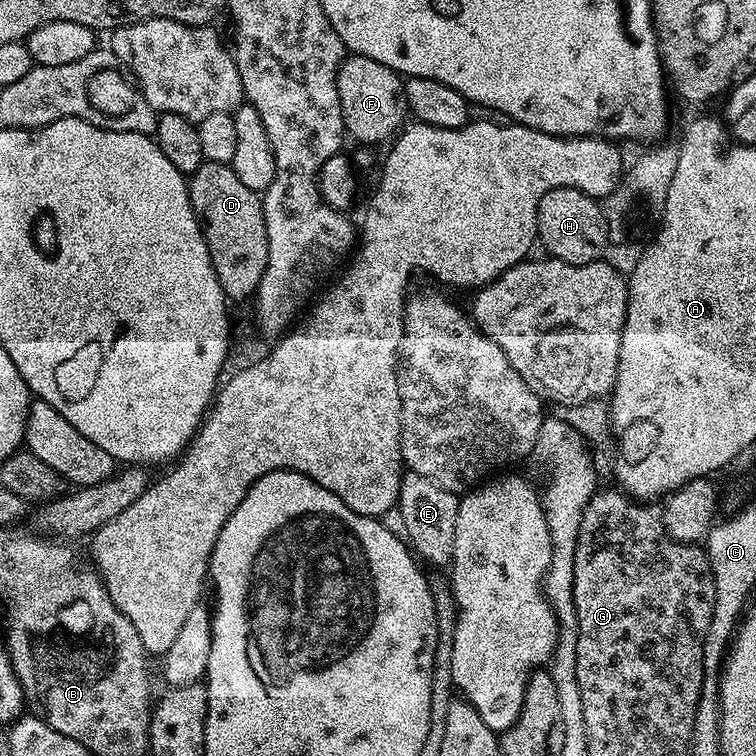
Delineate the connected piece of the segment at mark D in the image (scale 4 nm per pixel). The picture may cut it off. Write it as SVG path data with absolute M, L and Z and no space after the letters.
M205 160L204 165L191 173L188 180L188 193L192 209L200 219L200 228L204 231L206 246L210 250L210 258L214 270L218 274L218 282L222 286L225 297L229 301L244 300L255 293L262 282L262 274L268 265L268 235L264 221L264 201L250 186L246 186L234 174L231 164L219 164L213 160Z

